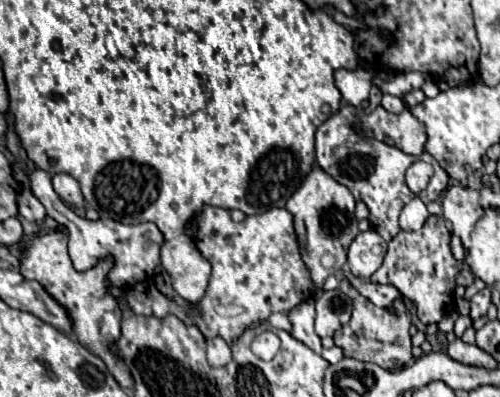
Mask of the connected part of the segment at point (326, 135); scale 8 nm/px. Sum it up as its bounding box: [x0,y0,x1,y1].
[315,104,449,242]

